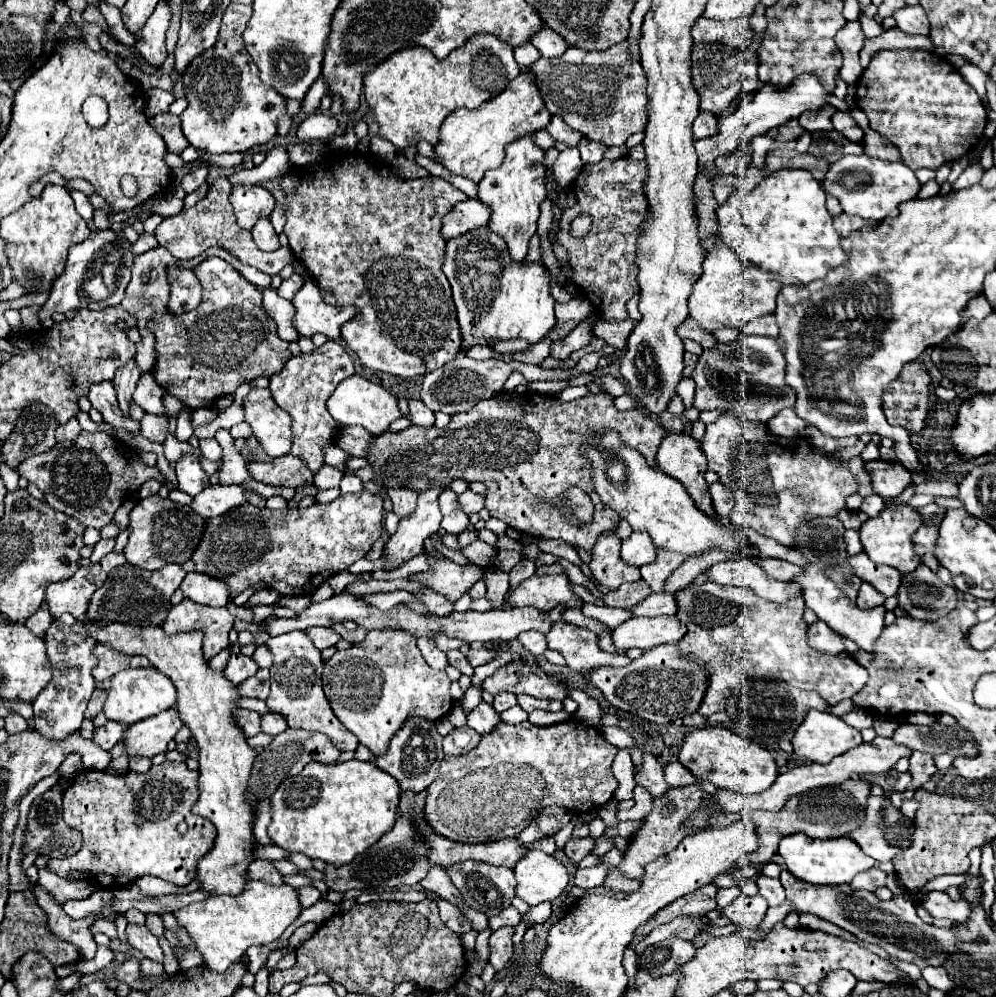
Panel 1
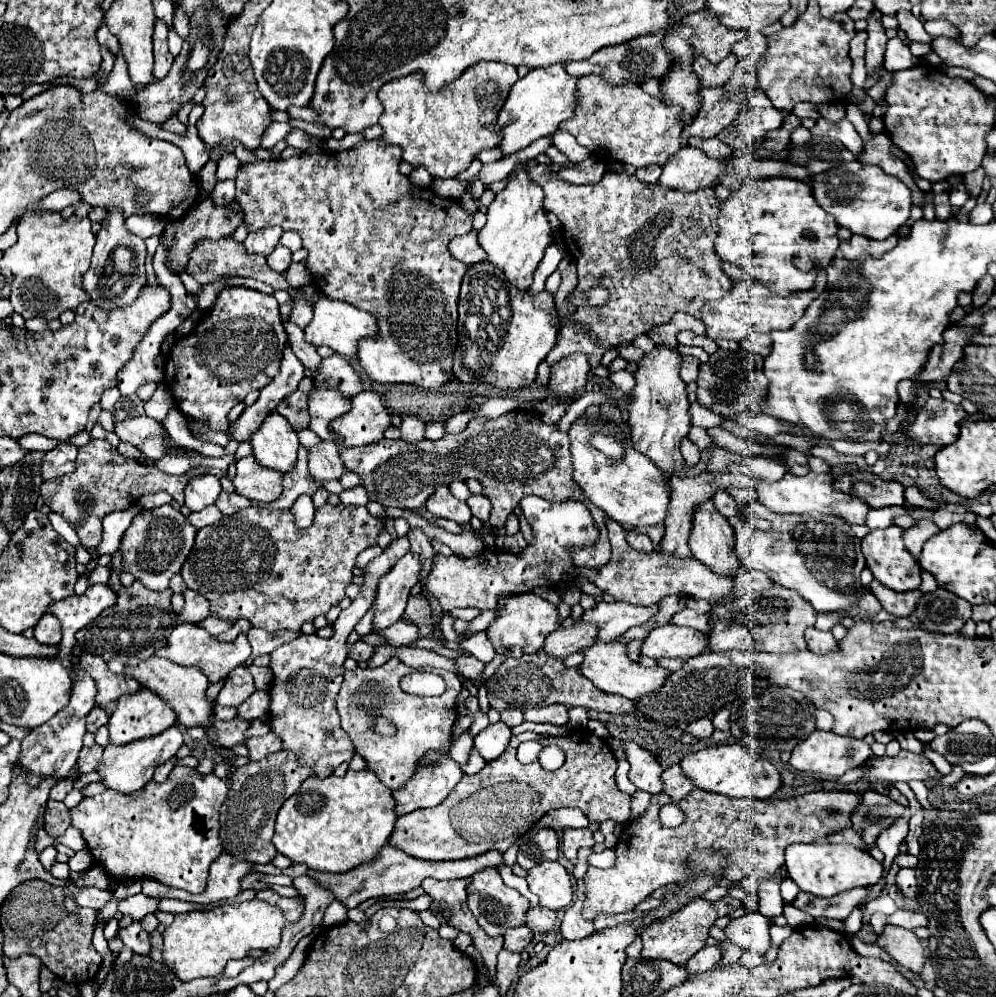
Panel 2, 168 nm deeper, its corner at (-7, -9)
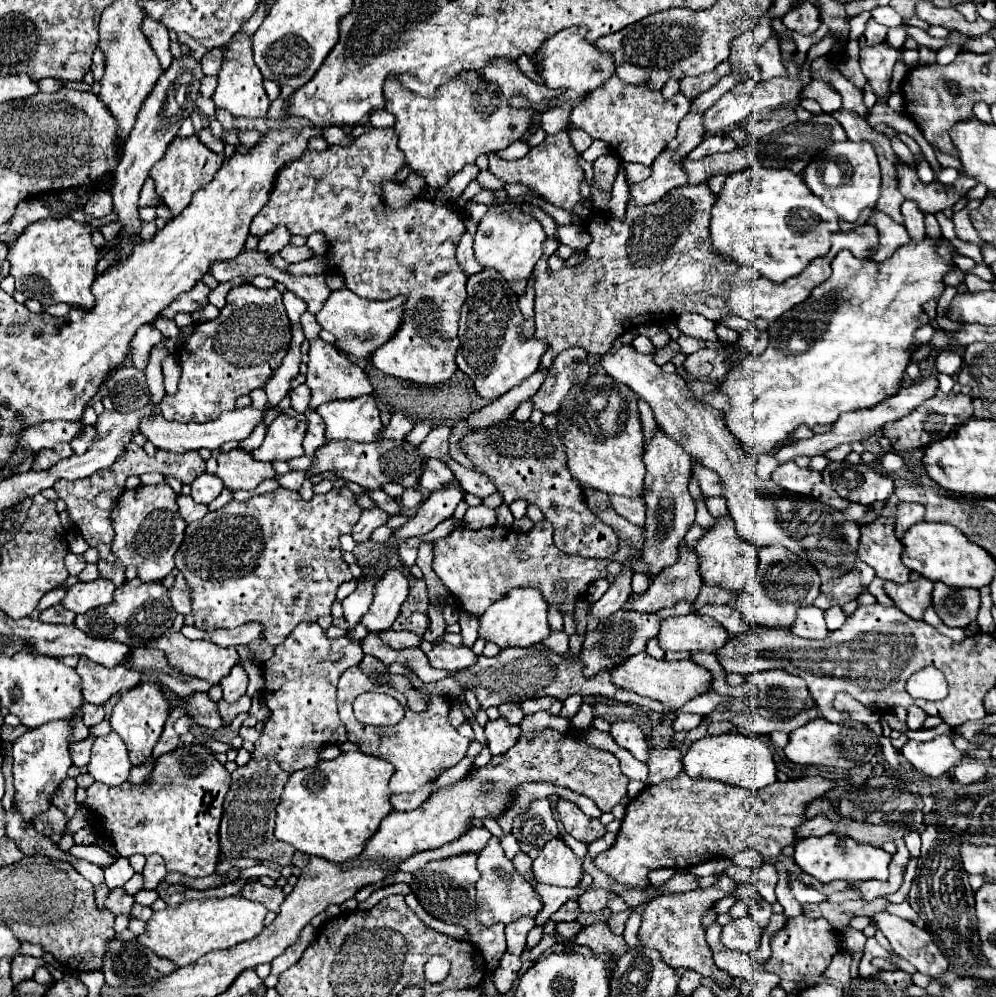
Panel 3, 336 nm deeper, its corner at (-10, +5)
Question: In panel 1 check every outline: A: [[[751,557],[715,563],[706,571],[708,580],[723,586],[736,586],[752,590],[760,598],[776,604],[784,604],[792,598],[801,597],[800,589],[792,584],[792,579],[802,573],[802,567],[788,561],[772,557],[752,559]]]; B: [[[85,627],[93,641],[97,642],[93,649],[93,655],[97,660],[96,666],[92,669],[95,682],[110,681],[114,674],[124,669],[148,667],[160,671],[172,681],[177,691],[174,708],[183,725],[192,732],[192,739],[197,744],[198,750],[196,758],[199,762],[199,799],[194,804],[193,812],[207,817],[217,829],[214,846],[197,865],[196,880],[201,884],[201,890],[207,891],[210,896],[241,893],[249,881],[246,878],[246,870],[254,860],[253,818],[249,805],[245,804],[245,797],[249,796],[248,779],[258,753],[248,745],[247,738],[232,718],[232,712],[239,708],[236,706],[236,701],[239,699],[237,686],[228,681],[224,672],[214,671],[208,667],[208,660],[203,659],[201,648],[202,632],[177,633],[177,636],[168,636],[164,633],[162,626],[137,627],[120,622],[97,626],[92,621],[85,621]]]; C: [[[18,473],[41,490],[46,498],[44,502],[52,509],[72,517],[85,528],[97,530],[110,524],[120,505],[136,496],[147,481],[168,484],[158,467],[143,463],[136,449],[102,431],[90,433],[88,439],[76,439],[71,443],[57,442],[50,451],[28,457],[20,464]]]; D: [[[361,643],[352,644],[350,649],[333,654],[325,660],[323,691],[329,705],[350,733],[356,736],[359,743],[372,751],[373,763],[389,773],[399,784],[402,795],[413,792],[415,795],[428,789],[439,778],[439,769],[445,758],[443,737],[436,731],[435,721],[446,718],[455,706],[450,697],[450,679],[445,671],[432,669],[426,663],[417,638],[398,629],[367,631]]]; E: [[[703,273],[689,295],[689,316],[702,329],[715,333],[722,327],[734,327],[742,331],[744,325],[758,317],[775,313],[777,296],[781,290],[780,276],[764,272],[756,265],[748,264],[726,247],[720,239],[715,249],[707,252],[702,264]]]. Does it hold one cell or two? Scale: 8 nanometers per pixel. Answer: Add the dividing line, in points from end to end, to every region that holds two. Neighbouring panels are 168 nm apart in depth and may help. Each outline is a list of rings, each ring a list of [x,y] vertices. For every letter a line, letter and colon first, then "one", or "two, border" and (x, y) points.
A: two, border (756, 559), (755, 562), (772, 577), (777, 580), (787, 580), (790, 582)
B: two, border (97, 643), (103, 643), (109, 648), (125, 654), (140, 654), (147, 659), (151, 666)
C: one
D: two, border (433, 722), (417, 716), (409, 717), (390, 740), (387, 751), (381, 756), (373, 758)
E: one

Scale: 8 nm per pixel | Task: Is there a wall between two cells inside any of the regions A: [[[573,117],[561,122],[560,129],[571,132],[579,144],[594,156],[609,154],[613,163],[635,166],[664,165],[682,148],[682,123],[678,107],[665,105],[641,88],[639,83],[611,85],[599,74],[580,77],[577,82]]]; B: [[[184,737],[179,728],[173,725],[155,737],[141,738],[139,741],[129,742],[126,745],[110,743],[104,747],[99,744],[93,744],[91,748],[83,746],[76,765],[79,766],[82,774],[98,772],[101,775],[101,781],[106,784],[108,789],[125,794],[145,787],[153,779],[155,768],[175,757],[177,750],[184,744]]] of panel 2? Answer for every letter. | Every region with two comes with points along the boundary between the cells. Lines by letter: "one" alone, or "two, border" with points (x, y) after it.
A: one
B: two, border (104, 747), (99, 762), (95, 767), (96, 770)

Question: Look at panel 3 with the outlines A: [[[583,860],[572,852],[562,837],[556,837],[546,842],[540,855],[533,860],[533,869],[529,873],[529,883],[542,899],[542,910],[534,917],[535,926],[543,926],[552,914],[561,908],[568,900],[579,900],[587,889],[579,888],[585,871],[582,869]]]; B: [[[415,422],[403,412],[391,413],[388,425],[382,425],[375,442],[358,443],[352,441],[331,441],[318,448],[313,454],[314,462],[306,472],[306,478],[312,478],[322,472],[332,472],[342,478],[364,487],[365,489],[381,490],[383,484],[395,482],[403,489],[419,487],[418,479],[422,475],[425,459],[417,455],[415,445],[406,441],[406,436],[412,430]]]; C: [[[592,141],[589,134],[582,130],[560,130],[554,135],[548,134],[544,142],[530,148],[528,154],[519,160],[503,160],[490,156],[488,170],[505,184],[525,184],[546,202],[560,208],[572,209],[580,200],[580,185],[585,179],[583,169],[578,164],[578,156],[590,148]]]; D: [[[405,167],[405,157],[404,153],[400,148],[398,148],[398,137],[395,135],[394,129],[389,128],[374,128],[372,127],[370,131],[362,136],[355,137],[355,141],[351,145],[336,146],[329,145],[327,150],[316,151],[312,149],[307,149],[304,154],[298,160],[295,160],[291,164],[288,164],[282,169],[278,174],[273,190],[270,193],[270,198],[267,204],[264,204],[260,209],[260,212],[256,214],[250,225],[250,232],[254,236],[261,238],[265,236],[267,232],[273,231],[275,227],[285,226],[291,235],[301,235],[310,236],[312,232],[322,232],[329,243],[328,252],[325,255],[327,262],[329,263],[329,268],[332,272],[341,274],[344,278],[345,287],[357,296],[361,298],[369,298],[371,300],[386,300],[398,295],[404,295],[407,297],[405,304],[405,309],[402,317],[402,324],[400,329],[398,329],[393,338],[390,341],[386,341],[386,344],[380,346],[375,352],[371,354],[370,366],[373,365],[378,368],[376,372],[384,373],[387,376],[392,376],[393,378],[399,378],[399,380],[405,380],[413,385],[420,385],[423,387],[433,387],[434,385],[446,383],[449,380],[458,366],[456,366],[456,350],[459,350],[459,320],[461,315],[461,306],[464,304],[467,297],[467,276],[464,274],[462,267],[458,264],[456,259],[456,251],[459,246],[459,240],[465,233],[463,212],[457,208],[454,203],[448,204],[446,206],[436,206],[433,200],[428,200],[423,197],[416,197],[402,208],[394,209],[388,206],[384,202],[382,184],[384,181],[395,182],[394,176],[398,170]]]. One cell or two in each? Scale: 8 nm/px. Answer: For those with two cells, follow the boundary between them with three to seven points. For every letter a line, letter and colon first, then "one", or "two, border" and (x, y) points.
A: two, border (533, 870), (534, 876), (540, 882), (552, 886), (578, 886)
B: two, border (377, 439), (381, 437), (405, 439)
C: two, border (567, 129), (570, 142), (579, 153)
D: one

